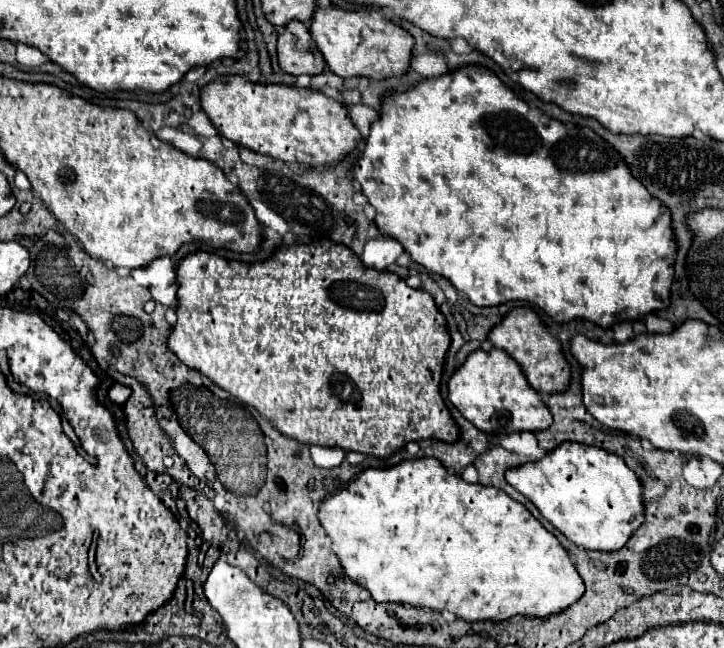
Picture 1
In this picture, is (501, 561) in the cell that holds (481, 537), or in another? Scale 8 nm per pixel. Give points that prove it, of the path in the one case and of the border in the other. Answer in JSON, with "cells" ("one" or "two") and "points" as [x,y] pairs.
{"cells":"one","points":[[490,551]]}

